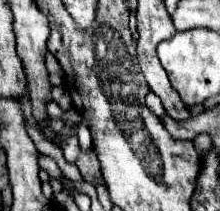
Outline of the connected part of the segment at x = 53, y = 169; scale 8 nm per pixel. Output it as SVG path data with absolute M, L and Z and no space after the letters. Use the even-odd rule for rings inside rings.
M40 155L40 167L46 169L46 171L50 173L50 177L54 177L54 179L60 179L60 177L62 177L62 171L60 171L58 165L54 163L54 159L50 159L50 157L46 157L46 155Z

